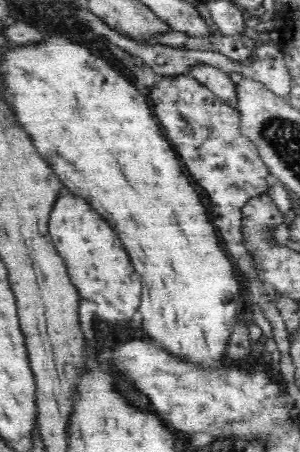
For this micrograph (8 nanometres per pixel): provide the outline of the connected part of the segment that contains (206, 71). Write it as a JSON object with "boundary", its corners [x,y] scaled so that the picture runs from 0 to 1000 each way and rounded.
{"boundary":[[[703,144],[647,148],[630,166],[660,177],[667,188],[713,206],[747,232],[800,248],[793,199],[787,197],[787,186],[767,177],[763,166]]]}

